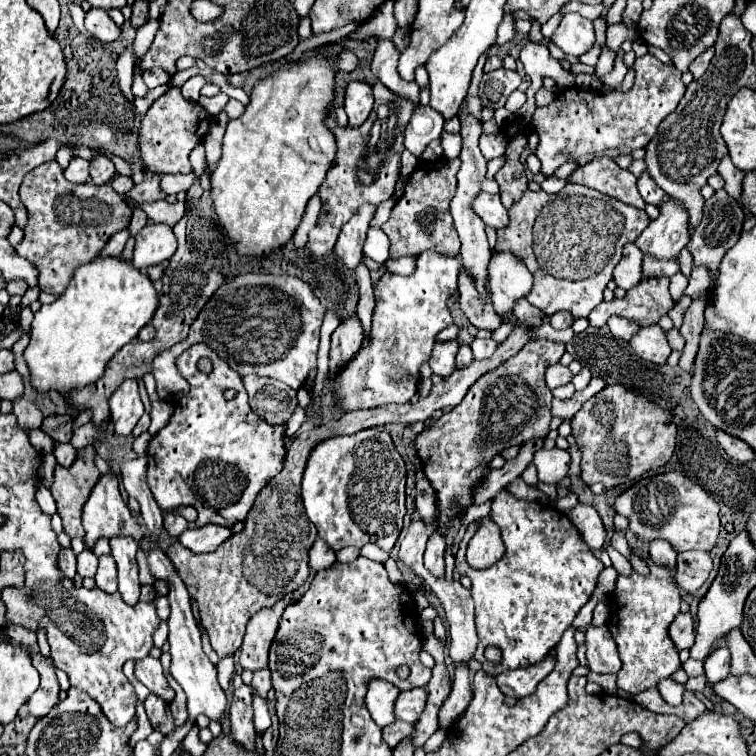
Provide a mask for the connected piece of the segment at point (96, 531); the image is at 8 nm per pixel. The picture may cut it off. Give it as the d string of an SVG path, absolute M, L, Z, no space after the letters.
M102 475L100 481L94 485L88 501L84 503L82 507L82 525L84 525L84 543L92 549L96 545L96 541L100 537L106 537L106 539L112 539L112 537L132 537L136 543L138 543L138 553L136 553L136 560L140 565L140 583L142 585L152 585L156 579L154 575L150 573L150 567L148 567L148 553L144 549L146 541L148 541L148 535L146 535L146 529L142 529L136 519L132 517L130 509L126 507L126 503L122 501L120 497L120 489L118 489L118 479L116 475Z

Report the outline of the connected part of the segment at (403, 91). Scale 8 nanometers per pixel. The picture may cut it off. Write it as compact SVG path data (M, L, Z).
M376 37L376 51L374 51L374 57L372 57L372 63L370 63L370 69L372 73L392 91L396 93L398 97L402 99L408 99L412 101L414 105L418 105L420 101L420 87L416 83L406 83L398 71L396 71L396 65L398 65L398 49L394 47L392 39L382 39L382 37Z

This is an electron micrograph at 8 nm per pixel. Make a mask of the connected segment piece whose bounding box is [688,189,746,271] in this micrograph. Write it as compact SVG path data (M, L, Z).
M724 189L716 191L714 197L704 203L702 221L698 223L698 227L690 235L688 249L694 257L694 265L708 265L712 271L716 271L722 257L726 255L726 251L738 241L744 219L746 219L746 215L744 215L744 209L738 205L738 201L734 201Z

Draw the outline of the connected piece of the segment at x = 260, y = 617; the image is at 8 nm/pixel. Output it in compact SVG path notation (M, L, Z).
M292 595L282 599L278 607L270 607L270 611L258 611L254 619L250 619L250 627L246 627L246 639L240 649L240 665L248 671L260 671L268 667L268 649L274 639L274 631L282 619L282 611L290 603Z

